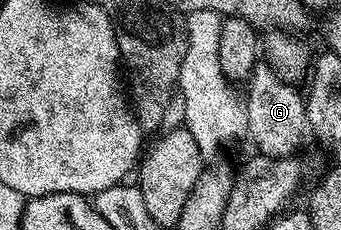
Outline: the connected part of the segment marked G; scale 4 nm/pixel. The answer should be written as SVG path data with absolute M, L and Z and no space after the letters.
M261 61L256 64L251 74L251 82L249 87L249 95L244 96L245 105L247 107L247 125L249 126L248 138L253 139L253 143L257 146L256 150L267 157L279 157L287 159L298 154L297 150L305 143L305 134L310 134L309 114L305 108L306 96L296 91L292 82L281 78L280 74L268 62Z

